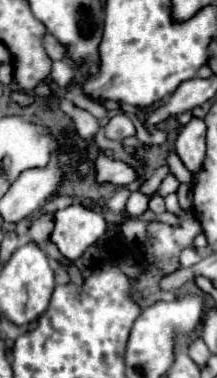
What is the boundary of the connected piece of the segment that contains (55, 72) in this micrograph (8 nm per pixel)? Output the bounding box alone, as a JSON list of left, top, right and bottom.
[48,60,74,88]

